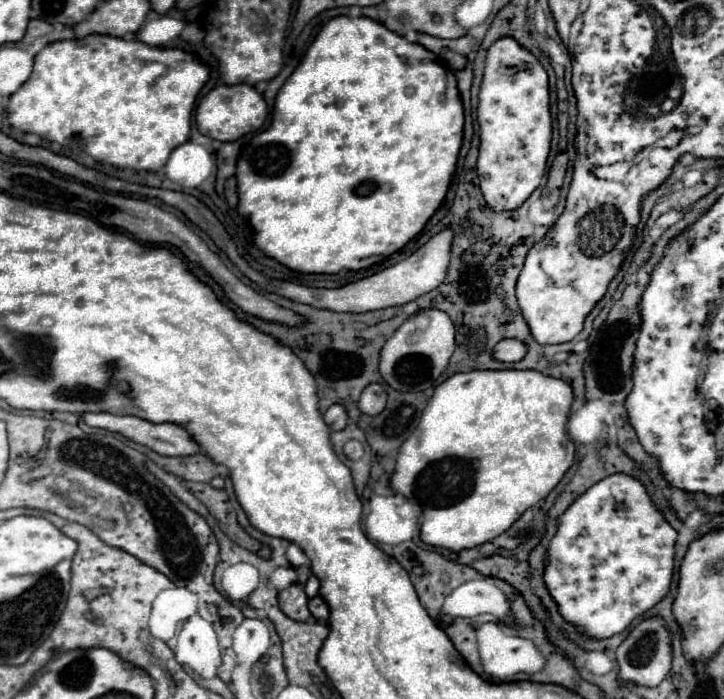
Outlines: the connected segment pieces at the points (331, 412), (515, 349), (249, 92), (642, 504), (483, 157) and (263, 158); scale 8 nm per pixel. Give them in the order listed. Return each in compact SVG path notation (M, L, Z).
M333 404L323 414L323 418L325 418L325 422L327 422L327 426L331 430L343 430L347 426L347 422L349 422L349 416L347 416L347 412L345 412L345 408L341 404Z
M517 338L501 340L493 348L493 356L495 356L495 360L501 360L501 362L519 362L527 356L527 344Z
M247 84L217 86L207 96L201 98L195 112L195 120L201 134L221 142L233 142L245 134L261 130L261 126L267 120L267 104L253 86L247 86Z
M611 474L581 494L559 518L559 530L549 546L545 584L561 616L579 626L587 636L609 638L623 632L633 618L653 608L667 592L673 576L673 546L677 532L653 504L645 484L629 474Z
M511 36L495 40L487 50L477 118L481 126L477 174L485 204L493 212L515 210L540 186L545 174L551 152L551 108L545 68Z
M337 16L329 20L315 42L309 46L305 58L295 68L295 72L287 78L281 86L281 92L275 98L273 108L273 122L271 126L253 136L251 142L243 148L241 158L237 162L237 192L239 192L239 212L249 216L251 226L255 228L255 244L267 256L279 260L281 264L289 266L297 272L307 274L337 274L339 270L361 270L369 268L375 262L391 256L393 252L401 250L409 240L413 240L427 220L439 210L443 204L451 178L457 168L459 150L463 144L463 102L457 90L455 74L437 62L437 56L429 52L425 46L417 42L409 42L403 36L387 30L381 22L375 22L367 16L351 18L351 16Z

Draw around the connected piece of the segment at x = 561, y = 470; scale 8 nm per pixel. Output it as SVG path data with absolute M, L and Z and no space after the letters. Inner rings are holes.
M473 370L467 374L453 374L445 382L441 382L435 388L433 398L429 400L419 426L415 428L415 434L403 442L395 466L395 474L391 480L391 486L395 492L401 492L405 498L411 498L411 502L419 502L423 508L423 526L421 526L421 540L429 546L445 546L453 552L461 552L465 548L475 548L483 542L493 540L495 536L503 534L509 530L509 526L531 506L537 502L545 500L547 494L561 482L565 472L573 464L575 456L575 444L571 442L567 434L567 420L569 420L569 410L573 404L573 388L569 382L553 376L545 376L537 370Z

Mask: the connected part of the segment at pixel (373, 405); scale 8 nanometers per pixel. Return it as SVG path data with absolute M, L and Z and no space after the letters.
M371 384L367 386L367 390L363 390L361 398L359 398L359 410L367 416L377 416L387 402L387 394L383 390L381 384Z

